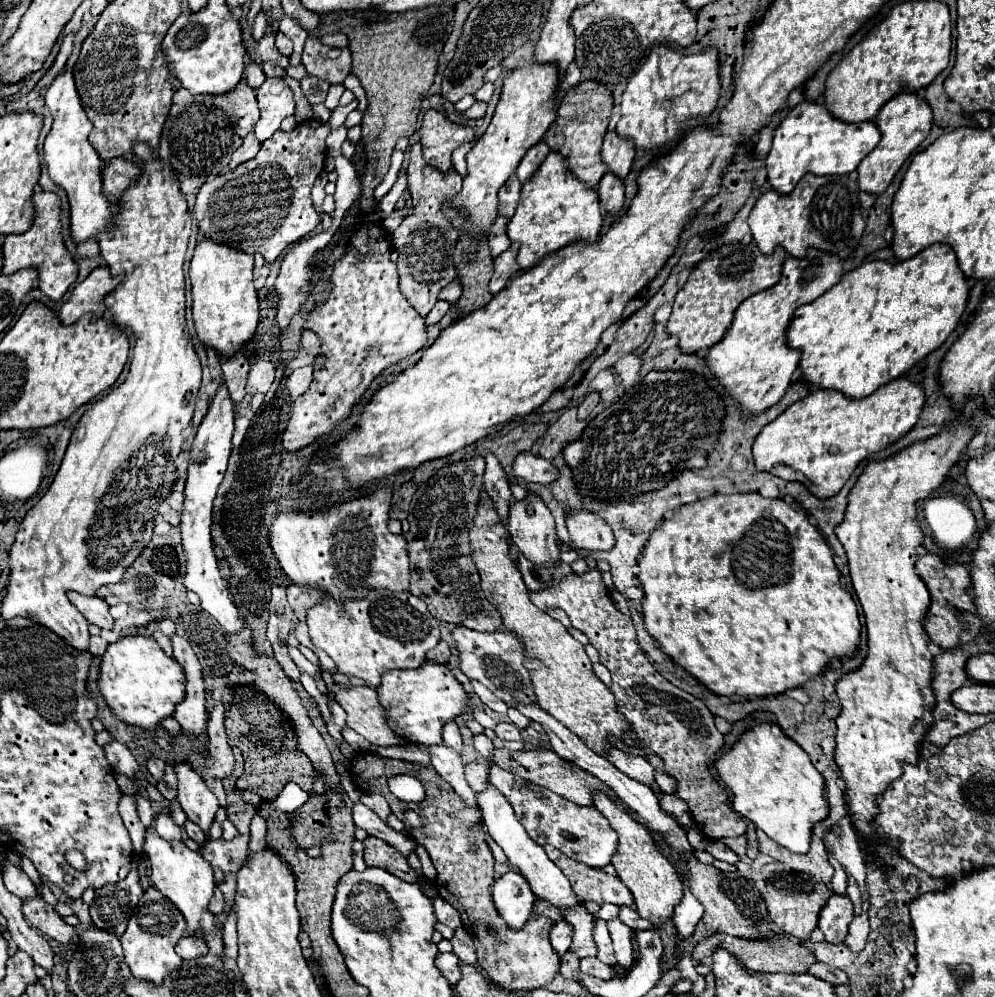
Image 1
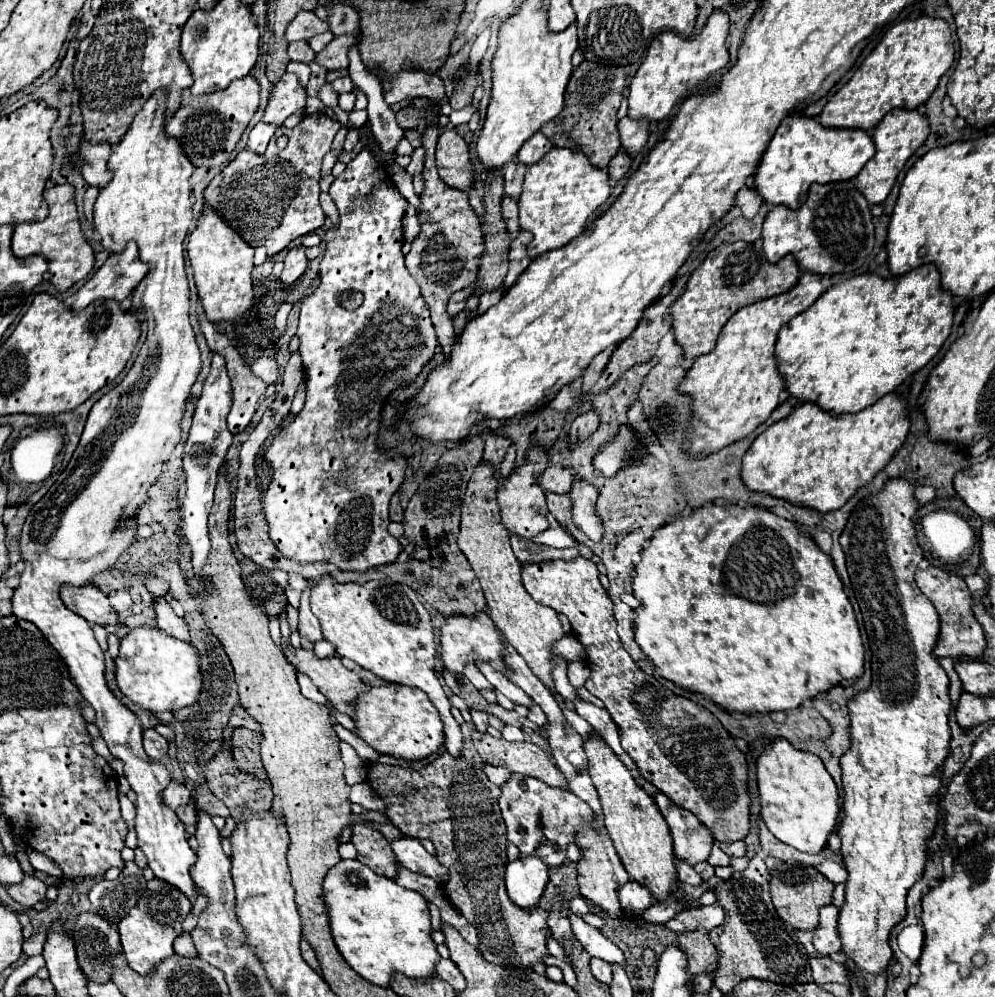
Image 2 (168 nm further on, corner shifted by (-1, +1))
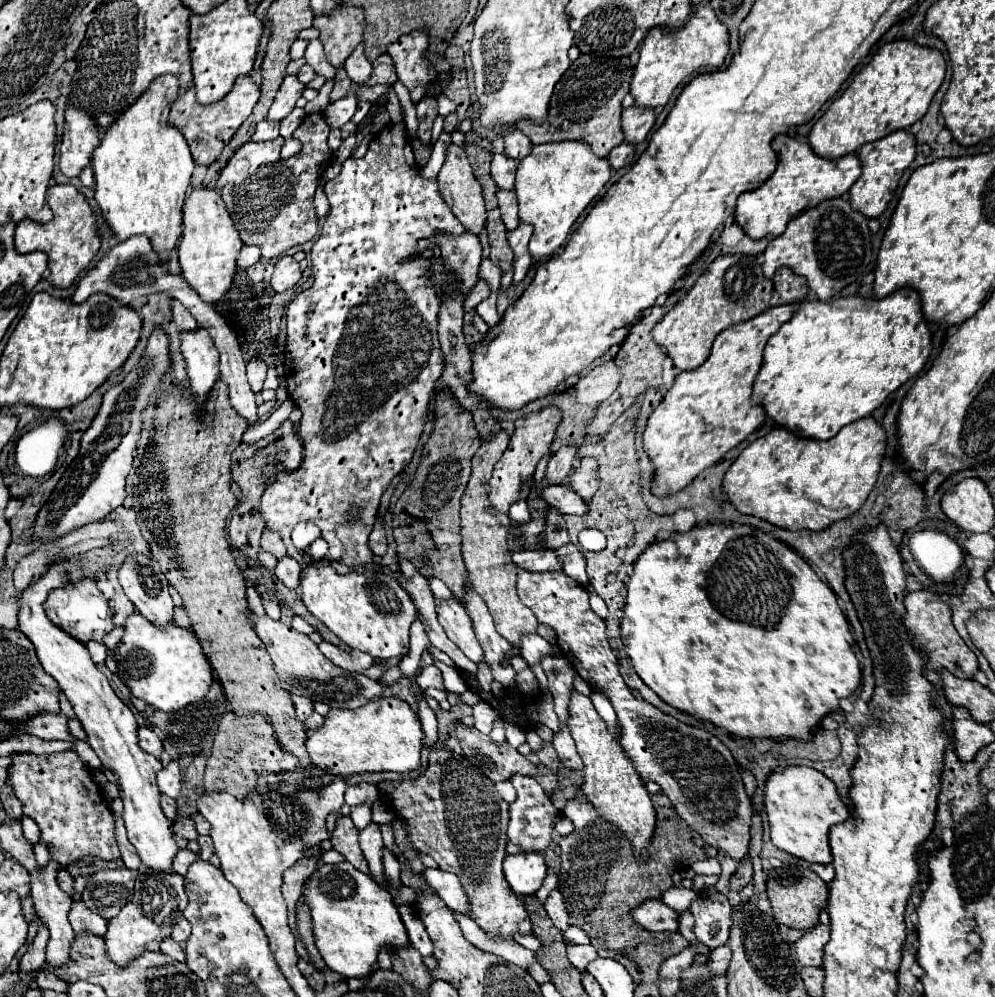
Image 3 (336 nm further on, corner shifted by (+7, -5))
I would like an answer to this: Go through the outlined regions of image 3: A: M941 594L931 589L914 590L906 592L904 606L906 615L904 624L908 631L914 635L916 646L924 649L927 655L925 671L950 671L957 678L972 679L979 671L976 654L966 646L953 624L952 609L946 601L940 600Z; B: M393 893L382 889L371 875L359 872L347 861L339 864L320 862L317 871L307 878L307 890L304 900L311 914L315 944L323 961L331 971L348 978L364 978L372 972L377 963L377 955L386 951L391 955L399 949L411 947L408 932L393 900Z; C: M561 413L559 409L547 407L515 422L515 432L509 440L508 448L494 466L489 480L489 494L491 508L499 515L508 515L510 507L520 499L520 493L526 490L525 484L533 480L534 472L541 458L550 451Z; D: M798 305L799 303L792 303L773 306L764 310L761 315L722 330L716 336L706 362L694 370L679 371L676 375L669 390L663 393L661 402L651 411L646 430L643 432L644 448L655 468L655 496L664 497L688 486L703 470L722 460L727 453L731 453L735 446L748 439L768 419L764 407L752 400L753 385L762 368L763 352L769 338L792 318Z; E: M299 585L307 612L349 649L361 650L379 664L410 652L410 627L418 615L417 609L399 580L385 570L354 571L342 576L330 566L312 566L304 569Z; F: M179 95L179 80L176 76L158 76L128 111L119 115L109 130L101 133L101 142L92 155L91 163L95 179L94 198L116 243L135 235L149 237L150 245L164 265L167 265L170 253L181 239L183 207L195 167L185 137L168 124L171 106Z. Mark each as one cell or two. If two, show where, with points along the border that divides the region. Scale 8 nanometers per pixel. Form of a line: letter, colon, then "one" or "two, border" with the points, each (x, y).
A: one
B: one
C: one
D: one
E: one
F: one

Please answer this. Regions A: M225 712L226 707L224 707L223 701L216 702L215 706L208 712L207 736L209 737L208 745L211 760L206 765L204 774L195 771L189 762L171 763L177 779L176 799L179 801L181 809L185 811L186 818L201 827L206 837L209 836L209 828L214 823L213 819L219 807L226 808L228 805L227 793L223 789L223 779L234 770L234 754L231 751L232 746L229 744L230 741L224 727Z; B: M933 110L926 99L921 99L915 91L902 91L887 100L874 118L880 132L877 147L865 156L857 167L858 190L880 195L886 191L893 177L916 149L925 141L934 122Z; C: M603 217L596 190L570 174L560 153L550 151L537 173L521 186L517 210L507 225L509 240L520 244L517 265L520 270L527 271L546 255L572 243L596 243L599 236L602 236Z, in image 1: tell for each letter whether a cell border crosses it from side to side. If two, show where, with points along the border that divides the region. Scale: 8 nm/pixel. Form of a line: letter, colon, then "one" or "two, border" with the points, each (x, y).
A: two, border (202, 774), (203, 781), (216, 797), (220, 806)
B: one
C: one

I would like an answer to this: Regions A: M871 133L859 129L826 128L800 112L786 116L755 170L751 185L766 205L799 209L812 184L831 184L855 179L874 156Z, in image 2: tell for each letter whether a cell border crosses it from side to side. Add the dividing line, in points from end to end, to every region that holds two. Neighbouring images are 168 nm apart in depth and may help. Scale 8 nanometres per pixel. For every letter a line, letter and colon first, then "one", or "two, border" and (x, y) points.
A: one

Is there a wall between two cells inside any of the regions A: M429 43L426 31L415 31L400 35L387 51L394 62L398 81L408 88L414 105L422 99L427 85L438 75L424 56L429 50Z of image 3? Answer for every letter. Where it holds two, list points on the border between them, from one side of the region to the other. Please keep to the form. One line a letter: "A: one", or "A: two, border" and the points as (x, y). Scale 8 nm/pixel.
A: one

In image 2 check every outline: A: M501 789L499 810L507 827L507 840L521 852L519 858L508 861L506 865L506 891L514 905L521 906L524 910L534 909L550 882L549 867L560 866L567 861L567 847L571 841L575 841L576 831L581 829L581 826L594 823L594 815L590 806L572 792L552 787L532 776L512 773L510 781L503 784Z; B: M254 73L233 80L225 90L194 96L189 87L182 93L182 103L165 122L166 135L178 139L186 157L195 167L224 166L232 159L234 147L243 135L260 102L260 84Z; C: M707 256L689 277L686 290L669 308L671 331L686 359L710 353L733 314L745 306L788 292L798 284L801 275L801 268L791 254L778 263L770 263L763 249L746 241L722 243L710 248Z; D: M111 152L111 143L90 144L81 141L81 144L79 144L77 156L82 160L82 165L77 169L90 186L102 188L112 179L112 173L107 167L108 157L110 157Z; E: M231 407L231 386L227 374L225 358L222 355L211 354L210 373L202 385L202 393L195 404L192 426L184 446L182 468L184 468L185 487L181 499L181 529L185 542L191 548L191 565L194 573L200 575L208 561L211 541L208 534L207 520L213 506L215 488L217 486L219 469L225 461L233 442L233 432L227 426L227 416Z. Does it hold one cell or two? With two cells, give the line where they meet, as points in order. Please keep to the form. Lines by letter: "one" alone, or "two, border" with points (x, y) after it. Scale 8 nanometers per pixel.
A: two, border (521, 854), (537, 856), (549, 866)
B: one
C: one
D: one
E: one

